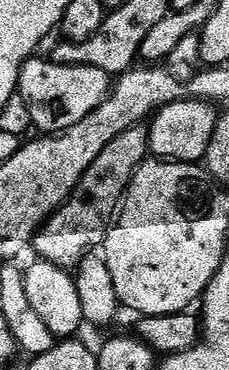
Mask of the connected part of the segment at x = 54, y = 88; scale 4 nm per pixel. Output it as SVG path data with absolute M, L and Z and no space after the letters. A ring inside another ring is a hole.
M33 58L22 66L18 96L19 99L24 99L24 104L28 107L33 129L40 134L59 134L70 130L70 126L78 126L82 118L94 114L94 110L102 106L111 92L113 81L108 73L94 66L54 64L44 60Z

